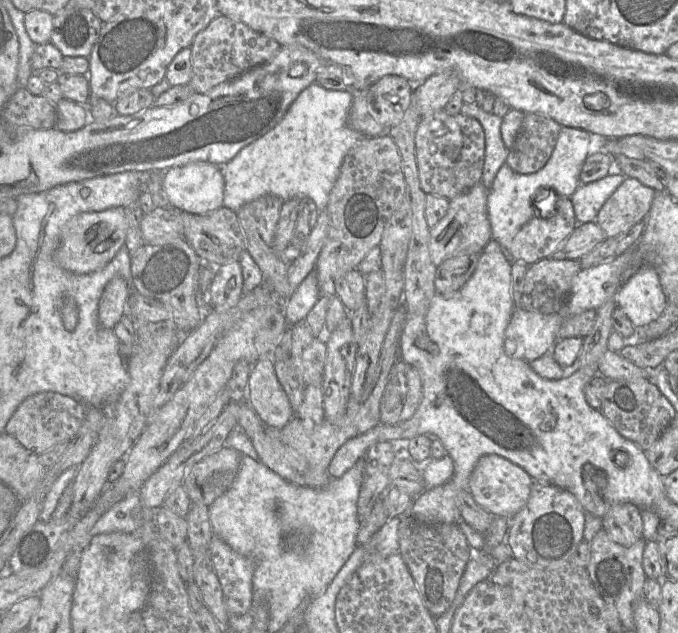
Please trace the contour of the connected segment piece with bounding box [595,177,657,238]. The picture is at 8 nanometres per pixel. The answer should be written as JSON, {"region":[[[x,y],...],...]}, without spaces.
{"region":[[[626,177],[601,207],[595,222],[608,238],[624,234],[646,220],[656,193],[637,179]]]}

